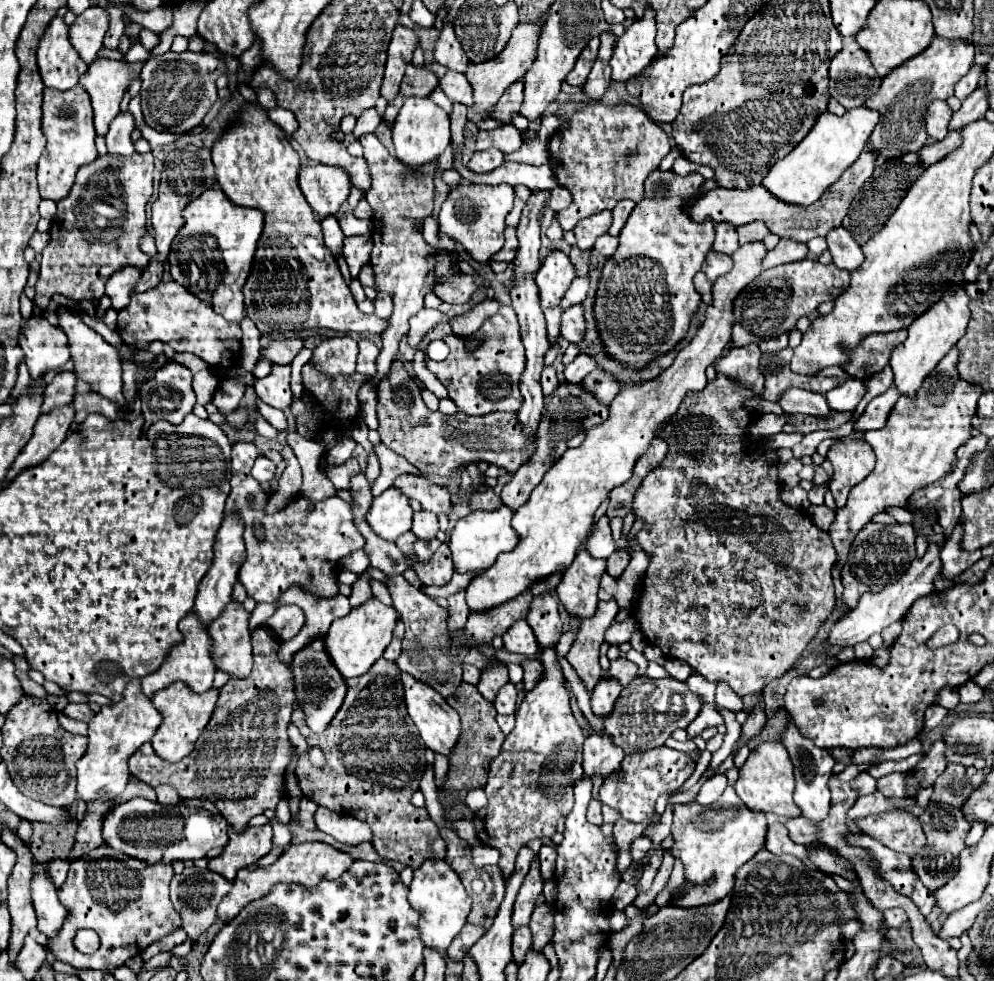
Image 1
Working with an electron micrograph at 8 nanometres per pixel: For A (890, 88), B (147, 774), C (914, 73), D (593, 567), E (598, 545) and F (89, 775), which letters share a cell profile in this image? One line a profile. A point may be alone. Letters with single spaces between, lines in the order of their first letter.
A C
B
D
E
F

